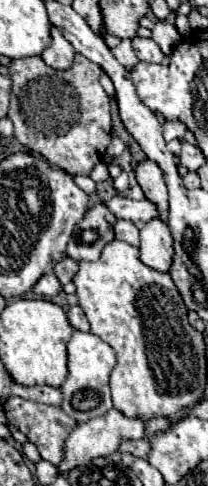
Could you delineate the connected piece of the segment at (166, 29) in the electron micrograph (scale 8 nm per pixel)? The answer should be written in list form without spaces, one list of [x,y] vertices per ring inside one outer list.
[[[157,20],[155,28],[151,32],[153,32],[153,40],[161,46],[165,56],[169,56],[173,52],[173,48],[181,42],[177,28],[173,24],[169,24],[167,20]]]

